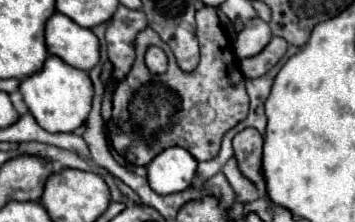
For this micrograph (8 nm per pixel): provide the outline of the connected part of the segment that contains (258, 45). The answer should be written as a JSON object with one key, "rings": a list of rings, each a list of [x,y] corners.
{"rings":[[[254,17],[250,19],[244,29],[238,33],[238,39],[234,43],[234,53],[238,59],[246,59],[246,57],[254,57],[258,55],[270,41],[272,33],[268,23],[264,23],[262,19]]]}

